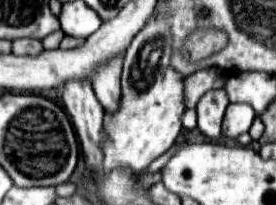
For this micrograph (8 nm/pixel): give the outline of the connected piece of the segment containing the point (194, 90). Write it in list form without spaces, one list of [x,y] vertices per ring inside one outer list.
[[[200,69],[186,79],[186,107],[196,107],[198,99],[210,91],[220,89],[226,83],[226,73],[222,69]]]

